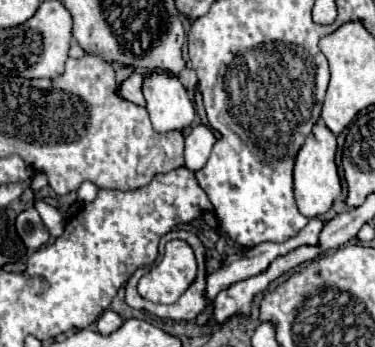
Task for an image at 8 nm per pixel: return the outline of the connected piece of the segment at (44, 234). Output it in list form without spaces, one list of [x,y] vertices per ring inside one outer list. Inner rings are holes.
[[[34,206],[24,208],[18,216],[16,216],[16,232],[20,236],[20,240],[24,242],[26,248],[30,250],[38,250],[40,246],[44,246],[50,238],[46,226],[40,220],[40,214],[36,212]]]

